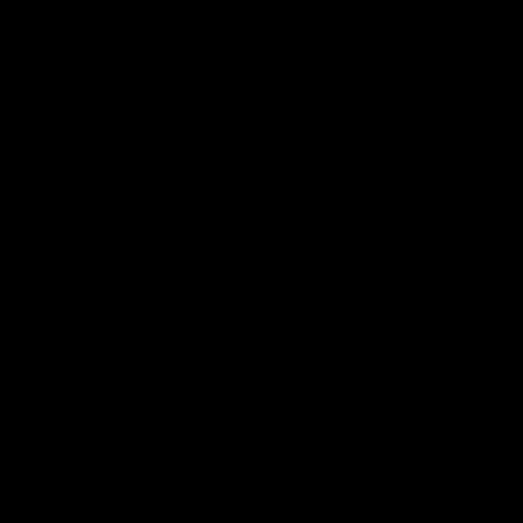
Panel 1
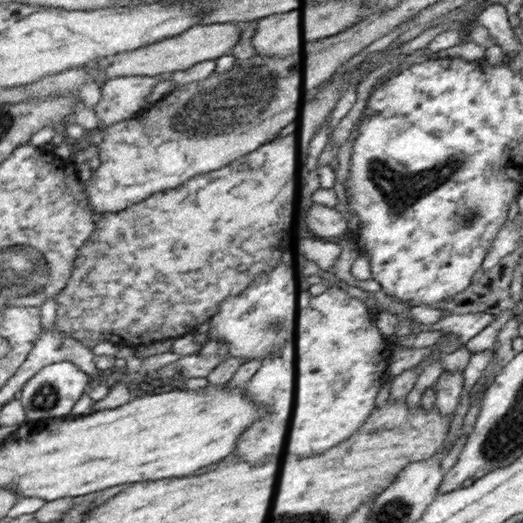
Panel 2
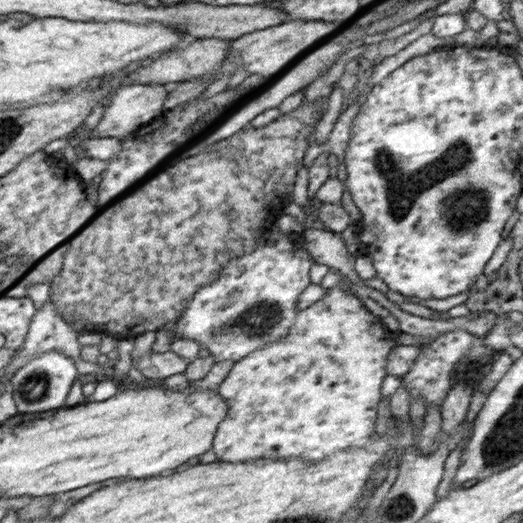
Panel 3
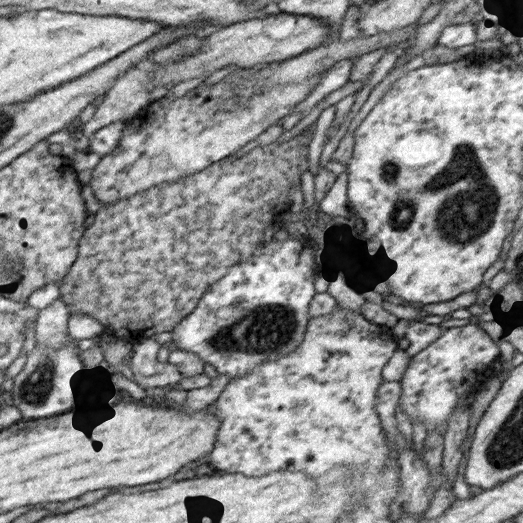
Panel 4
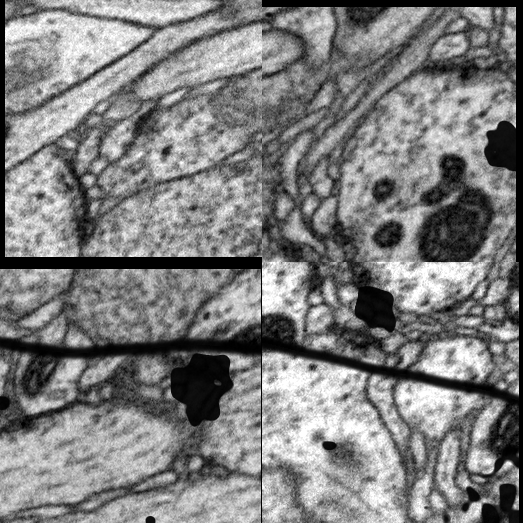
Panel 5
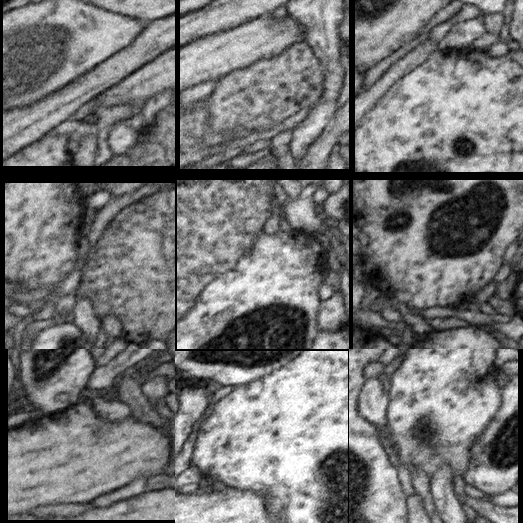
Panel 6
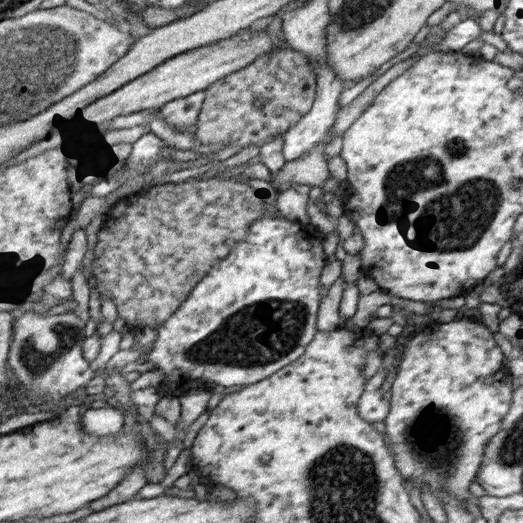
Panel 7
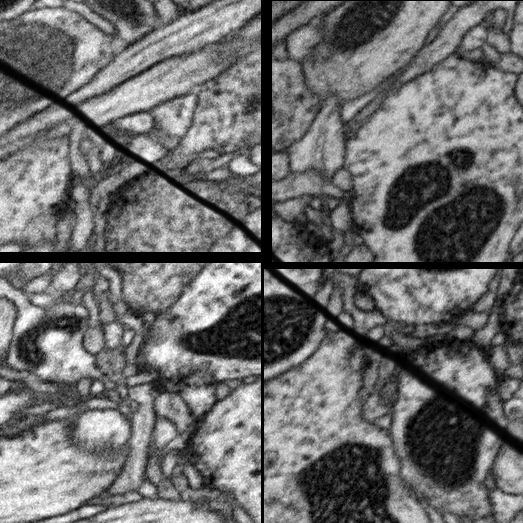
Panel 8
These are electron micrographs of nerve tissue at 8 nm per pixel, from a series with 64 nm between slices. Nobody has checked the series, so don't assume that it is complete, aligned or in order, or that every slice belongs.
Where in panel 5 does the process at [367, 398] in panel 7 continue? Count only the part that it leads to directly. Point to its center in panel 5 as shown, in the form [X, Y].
[383, 381]

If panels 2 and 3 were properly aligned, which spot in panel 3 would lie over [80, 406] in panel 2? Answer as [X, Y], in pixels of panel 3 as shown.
[70, 399]

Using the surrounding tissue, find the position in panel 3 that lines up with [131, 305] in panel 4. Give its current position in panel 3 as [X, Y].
[126, 298]

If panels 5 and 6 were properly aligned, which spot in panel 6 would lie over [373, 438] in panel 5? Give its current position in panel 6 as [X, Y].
[370, 452]

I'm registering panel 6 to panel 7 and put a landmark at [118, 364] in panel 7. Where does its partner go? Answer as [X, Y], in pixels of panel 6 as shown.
[125, 360]

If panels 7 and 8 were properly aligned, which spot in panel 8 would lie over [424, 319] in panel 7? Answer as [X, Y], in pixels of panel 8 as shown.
[417, 342]

